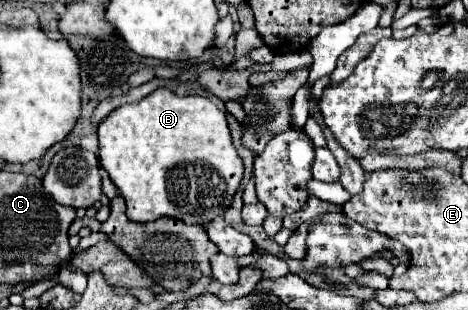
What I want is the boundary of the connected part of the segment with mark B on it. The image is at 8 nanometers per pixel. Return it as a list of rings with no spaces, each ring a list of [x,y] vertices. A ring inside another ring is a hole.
[[[157,88],[155,92],[151,92],[149,96],[145,96],[139,102],[133,104],[125,104],[125,106],[117,106],[101,124],[99,124],[99,162],[101,166],[107,170],[107,174],[111,176],[113,184],[119,188],[119,194],[125,198],[127,204],[127,216],[133,222],[153,222],[161,216],[171,216],[177,220],[183,220],[187,224],[203,224],[209,220],[215,220],[217,216],[223,216],[225,208],[231,206],[233,194],[239,188],[239,182],[243,178],[243,162],[237,156],[233,142],[231,142],[231,134],[229,134],[229,126],[225,120],[225,112],[221,112],[209,98],[205,96],[177,96],[175,92],[171,92],[169,88]]]

